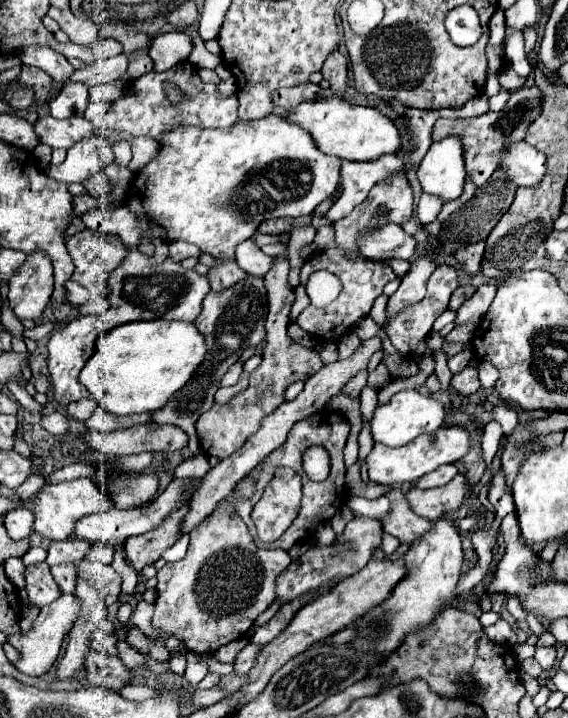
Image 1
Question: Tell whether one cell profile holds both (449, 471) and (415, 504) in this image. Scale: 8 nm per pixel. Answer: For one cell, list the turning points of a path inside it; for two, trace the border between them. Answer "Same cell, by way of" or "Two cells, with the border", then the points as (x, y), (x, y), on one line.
Two cells, with the border (415, 487), (424, 490), (439, 488), (444, 486), (444, 484), (448, 484), (448, 482), (450, 482), (452, 478), (455, 478), (459, 474)

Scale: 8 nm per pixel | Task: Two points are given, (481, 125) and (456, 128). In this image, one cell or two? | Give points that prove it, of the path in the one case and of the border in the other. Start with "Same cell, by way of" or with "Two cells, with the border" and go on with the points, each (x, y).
Same cell, by way of (468, 123)

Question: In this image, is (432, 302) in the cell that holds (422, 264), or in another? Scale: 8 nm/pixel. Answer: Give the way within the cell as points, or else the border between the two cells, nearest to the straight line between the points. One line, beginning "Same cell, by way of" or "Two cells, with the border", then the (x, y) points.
Two cells, with the border (387, 321), (396, 316), (401, 309), (404, 309), (405, 305), (417, 304), (424, 298), (426, 295), (426, 282), (437, 266)

